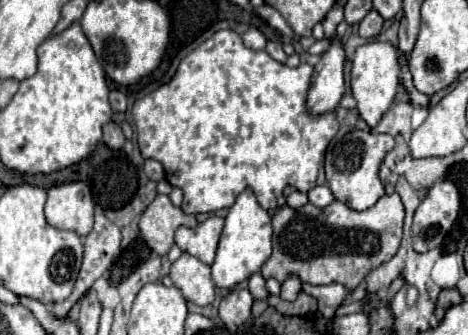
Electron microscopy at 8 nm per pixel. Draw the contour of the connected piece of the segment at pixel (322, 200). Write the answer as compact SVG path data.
M316 185L314 189L308 191L308 199L316 207L326 207L326 205L330 205L334 201L334 195L326 185Z

